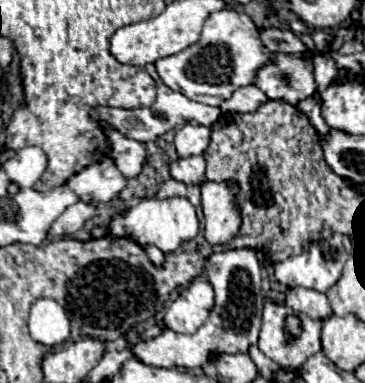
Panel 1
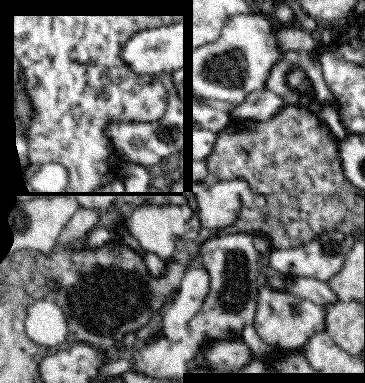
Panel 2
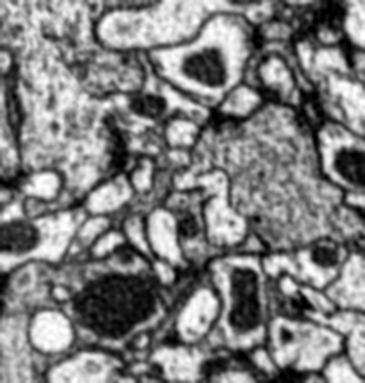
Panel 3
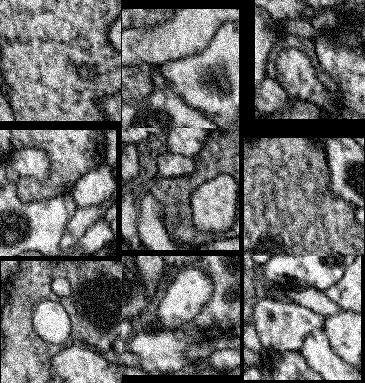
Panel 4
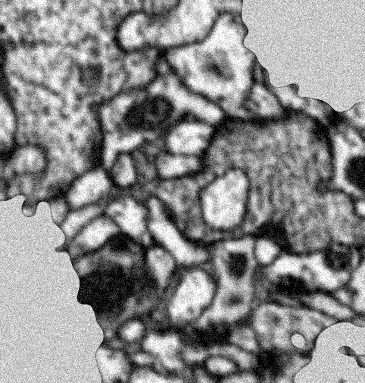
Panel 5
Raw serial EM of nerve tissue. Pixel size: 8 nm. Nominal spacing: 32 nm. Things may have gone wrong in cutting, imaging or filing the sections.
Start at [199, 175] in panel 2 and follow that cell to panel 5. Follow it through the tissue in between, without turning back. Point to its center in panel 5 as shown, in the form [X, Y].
[171, 166]

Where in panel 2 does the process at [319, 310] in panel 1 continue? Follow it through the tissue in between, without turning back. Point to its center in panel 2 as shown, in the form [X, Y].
[315, 290]

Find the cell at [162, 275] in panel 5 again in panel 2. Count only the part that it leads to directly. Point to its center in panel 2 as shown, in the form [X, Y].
[157, 266]

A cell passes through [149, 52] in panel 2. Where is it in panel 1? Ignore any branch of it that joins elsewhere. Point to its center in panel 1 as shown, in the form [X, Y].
[179, 26]

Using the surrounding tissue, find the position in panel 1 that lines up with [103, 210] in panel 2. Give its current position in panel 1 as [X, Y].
[104, 202]

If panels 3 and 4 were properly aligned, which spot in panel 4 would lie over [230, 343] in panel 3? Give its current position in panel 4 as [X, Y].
[221, 322]

